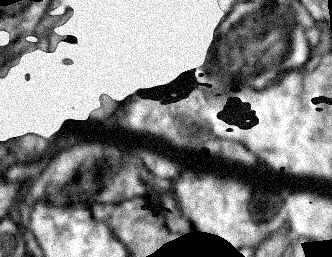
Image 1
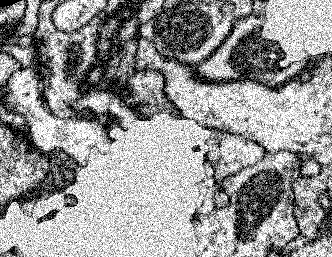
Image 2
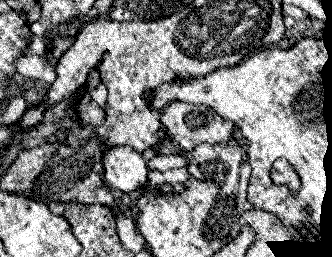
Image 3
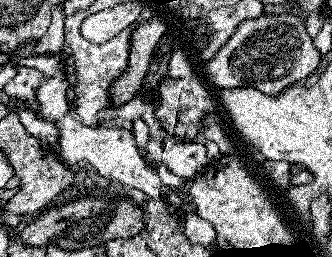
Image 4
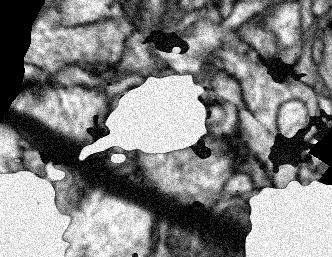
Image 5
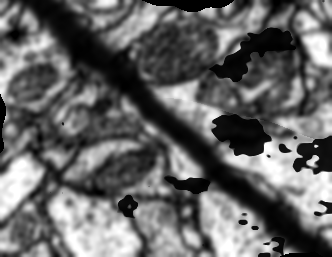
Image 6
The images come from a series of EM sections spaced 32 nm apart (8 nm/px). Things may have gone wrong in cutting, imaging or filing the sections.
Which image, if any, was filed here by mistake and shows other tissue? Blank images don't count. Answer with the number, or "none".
none

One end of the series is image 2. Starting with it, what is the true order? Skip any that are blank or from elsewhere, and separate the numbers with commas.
2, 4, 5, 1, 6, 3

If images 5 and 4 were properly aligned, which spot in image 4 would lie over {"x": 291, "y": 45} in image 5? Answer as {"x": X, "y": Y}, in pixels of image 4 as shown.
{"x": 39, "y": 69}

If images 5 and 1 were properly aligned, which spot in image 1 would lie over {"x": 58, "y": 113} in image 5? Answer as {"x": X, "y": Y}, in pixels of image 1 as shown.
{"x": 209, "y": 210}

